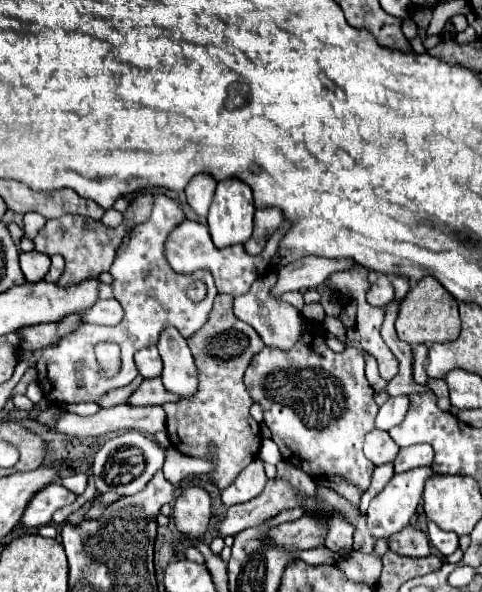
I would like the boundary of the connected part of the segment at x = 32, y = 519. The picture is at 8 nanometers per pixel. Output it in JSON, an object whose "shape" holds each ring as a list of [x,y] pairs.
{"shape":[[[50,483],[42,487],[28,503],[20,525],[22,527],[42,527],[50,523],[50,517],[54,515],[56,509],[70,505],[74,501],[74,493],[64,489],[60,483]]]}

